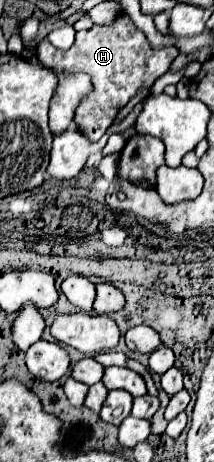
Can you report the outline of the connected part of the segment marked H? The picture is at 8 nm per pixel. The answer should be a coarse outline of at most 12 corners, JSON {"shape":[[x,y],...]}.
{"shape":[[128,16],[76,32],[68,50],[42,40],[56,74],[84,72],[94,94],[74,122],[98,142],[118,110],[178,56],[150,48]]}

